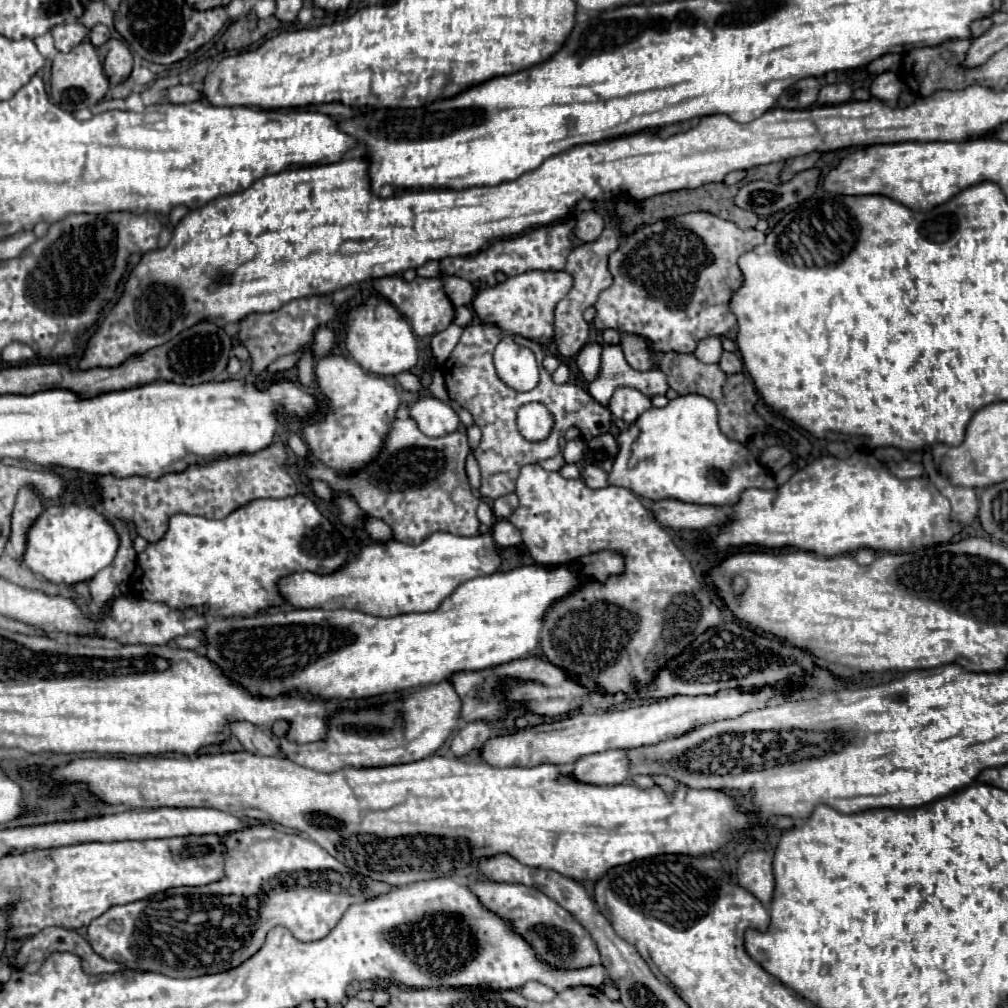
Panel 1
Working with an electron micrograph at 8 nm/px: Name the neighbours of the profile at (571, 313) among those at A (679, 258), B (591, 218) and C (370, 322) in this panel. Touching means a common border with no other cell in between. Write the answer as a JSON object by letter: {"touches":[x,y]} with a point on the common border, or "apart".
{"A":{"touches":[609,271]},"B":{"touches":[596,239]},"C":"apart"}

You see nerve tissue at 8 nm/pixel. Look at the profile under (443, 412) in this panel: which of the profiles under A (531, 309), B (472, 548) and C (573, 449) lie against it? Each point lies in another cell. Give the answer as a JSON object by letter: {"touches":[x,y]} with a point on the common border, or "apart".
{"A":"apart","B":"apart","C":"apart"}

